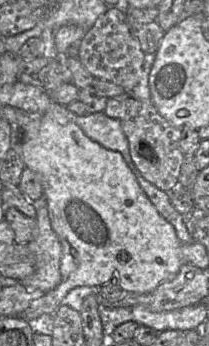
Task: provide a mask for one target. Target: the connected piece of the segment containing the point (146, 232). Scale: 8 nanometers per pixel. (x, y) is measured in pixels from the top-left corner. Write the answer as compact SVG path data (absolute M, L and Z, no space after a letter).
M44 114L41 117L29 121L23 127L21 157L25 167L40 177L51 227L62 247L61 282L42 297L33 300L21 317L29 321L44 314L54 314L63 298L75 287L100 288L112 284L123 292L147 293L173 279L184 264L182 243L174 226L160 215L144 193L121 153L93 141L74 123L63 125L52 115Z

